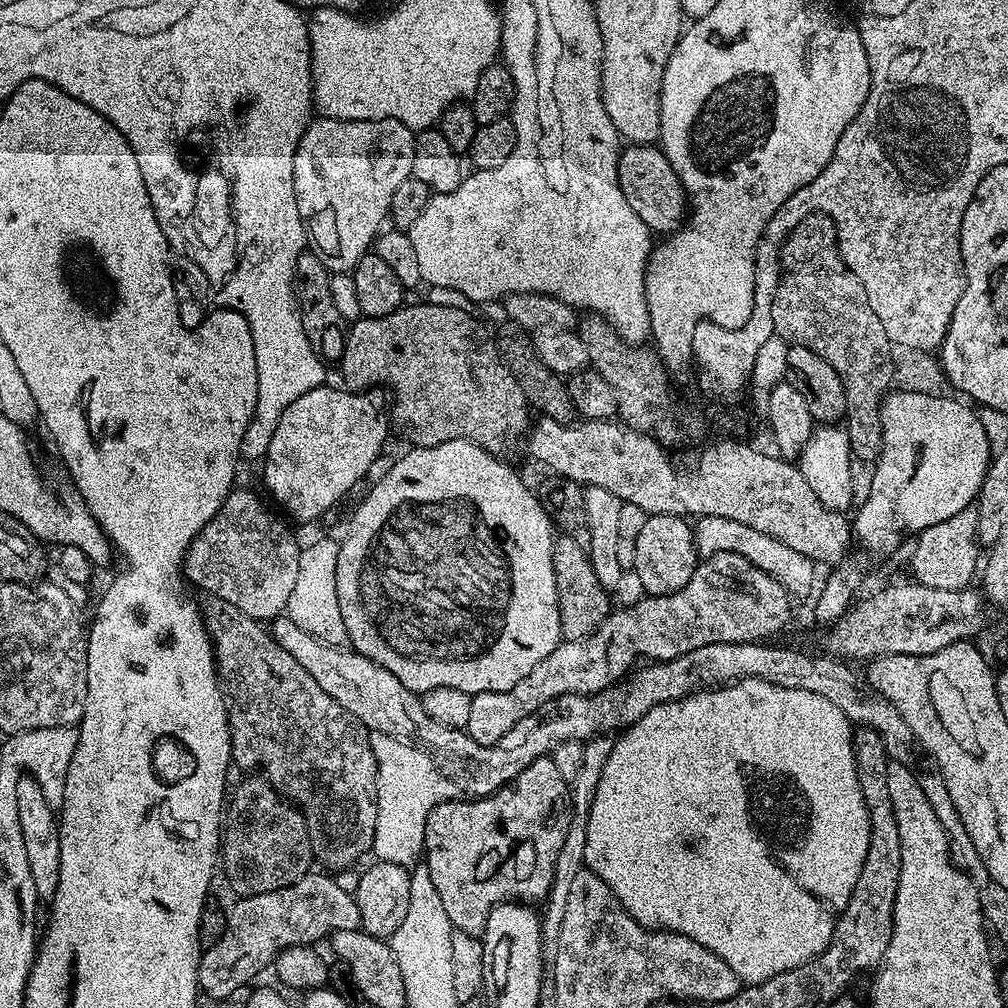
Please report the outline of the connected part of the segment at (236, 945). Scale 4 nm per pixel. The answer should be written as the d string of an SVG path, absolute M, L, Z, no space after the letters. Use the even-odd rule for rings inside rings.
M313 871L311 874L301 878L298 882L294 882L289 888L284 888L278 894L279 899L292 900L292 920L272 920L272 900L273 893L267 892L261 896L246 896L237 899L233 908L227 909L228 929L226 934L222 934L222 938L212 948L207 949L203 953L200 965L198 966L198 978L196 979L199 991L209 996L212 1002L224 1000L230 994L234 994L234 990L251 985L252 979L263 970L264 967L271 965L274 960L274 947L272 948L272 936L292 936L288 938L300 938L304 932L303 920L328 920L329 929L337 928L360 928L360 915L358 914L358 906L356 905L356 897L351 892L342 890L338 886L338 882L331 875L325 874L323 871Z

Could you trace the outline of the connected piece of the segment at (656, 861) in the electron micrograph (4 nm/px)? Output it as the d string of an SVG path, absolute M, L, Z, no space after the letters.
M751 676L735 684L696 692L674 702L654 706L638 722L627 725L620 737L615 737L610 754L602 766L602 778L598 778L599 792L592 799L590 823L586 826L587 871L598 874L606 886L622 902L625 912L634 917L644 928L677 932L686 938L694 938L698 946L706 946L745 985L761 984L774 974L795 970L807 960L812 960L832 943L836 919L850 902L850 894L862 874L862 862L866 862L866 850L870 846L870 818L866 802L862 798L862 786L858 786L854 725L852 721L822 694L810 690L790 690L774 682L766 682Z

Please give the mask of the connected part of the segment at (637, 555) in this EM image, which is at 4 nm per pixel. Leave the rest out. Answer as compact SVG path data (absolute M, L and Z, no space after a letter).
M670 514L648 517L638 533L638 542L634 546L634 566L631 569L647 595L665 596L682 590L682 586L686 586L686 582L690 582L695 574L697 563L696 534L693 525L685 517Z

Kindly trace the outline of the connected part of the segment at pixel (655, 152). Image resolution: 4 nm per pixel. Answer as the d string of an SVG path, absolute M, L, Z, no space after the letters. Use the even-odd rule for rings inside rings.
M634 144L625 147L621 151L618 162L618 186L622 190L622 194L626 194L626 202L630 202L634 214L638 214L638 218L642 218L642 222L646 222L646 226L652 233L671 234L685 223L686 193L674 166L666 158L663 148L650 144Z

